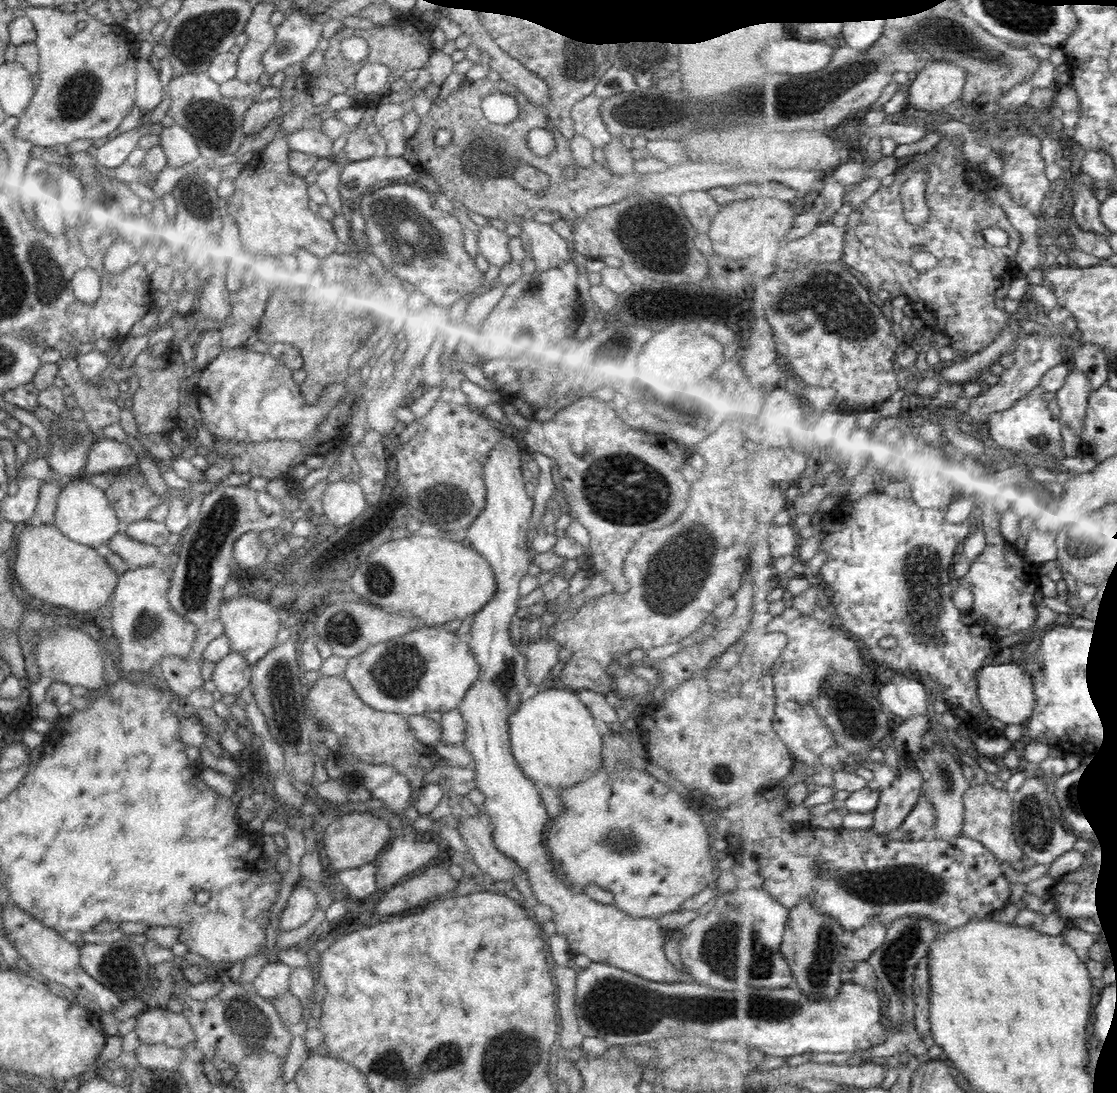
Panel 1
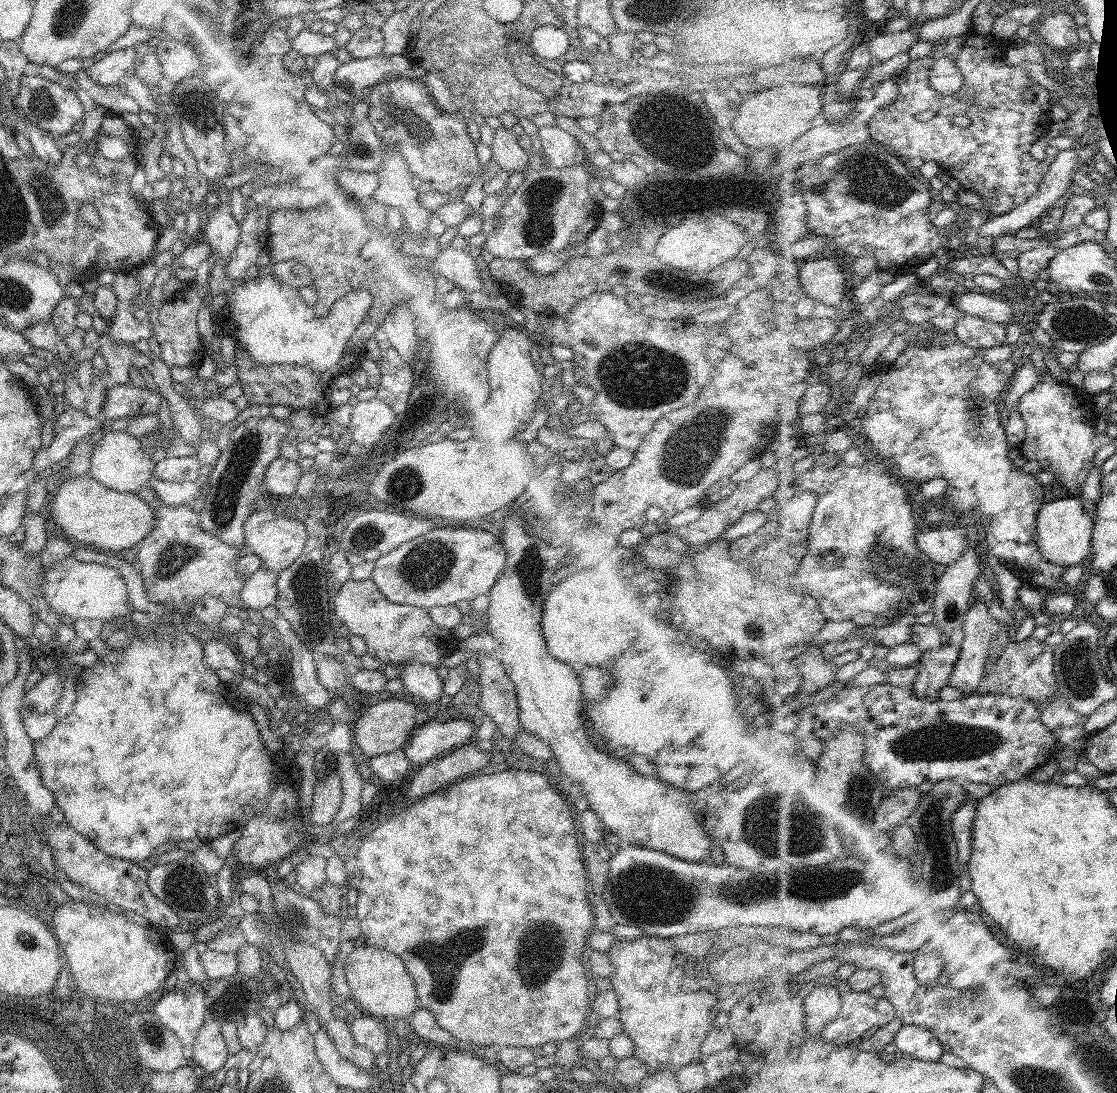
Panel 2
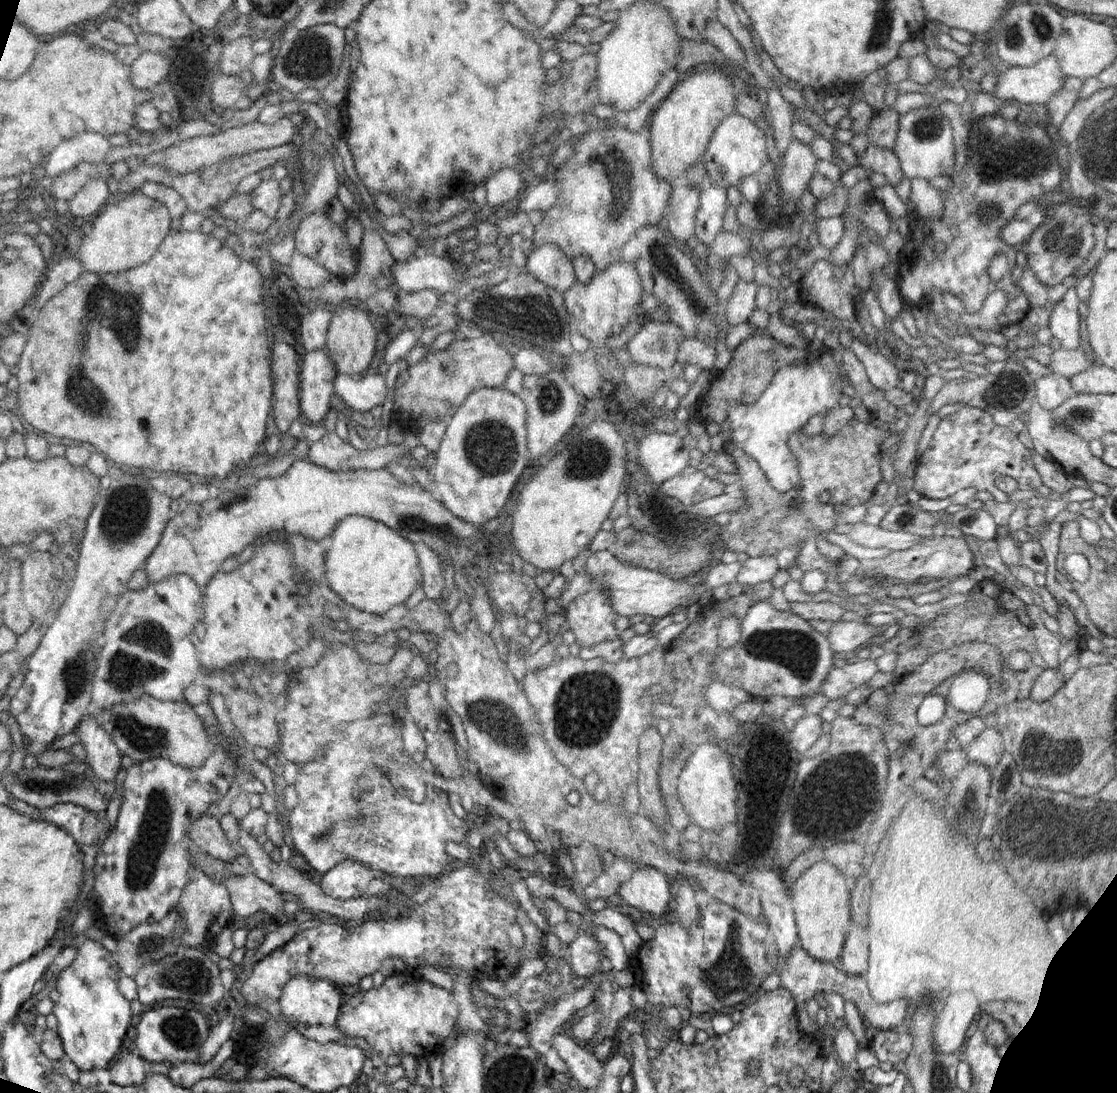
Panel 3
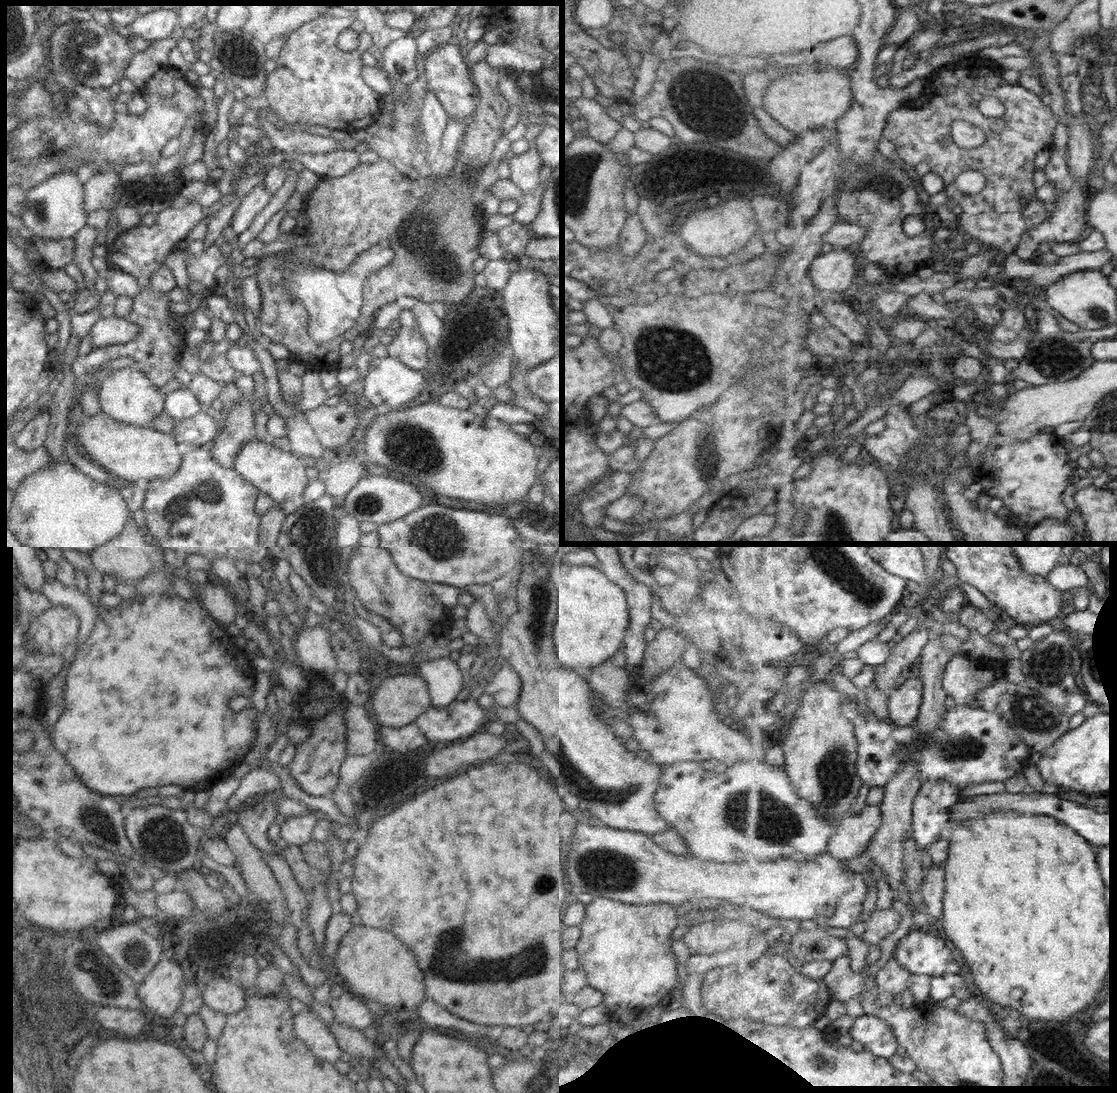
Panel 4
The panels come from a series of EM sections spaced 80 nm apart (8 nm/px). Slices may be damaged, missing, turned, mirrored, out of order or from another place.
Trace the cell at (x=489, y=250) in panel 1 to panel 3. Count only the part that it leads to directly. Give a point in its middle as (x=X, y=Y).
(x=848, y=635)

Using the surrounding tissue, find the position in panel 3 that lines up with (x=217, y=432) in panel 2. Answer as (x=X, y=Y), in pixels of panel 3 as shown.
(x=730, y=278)

